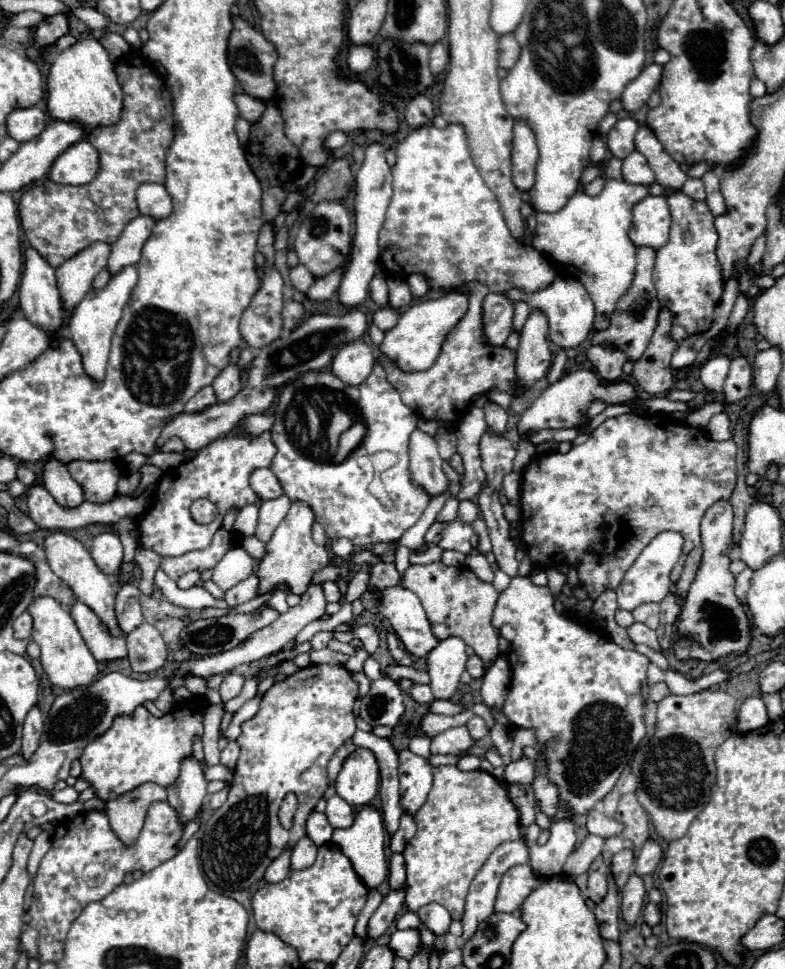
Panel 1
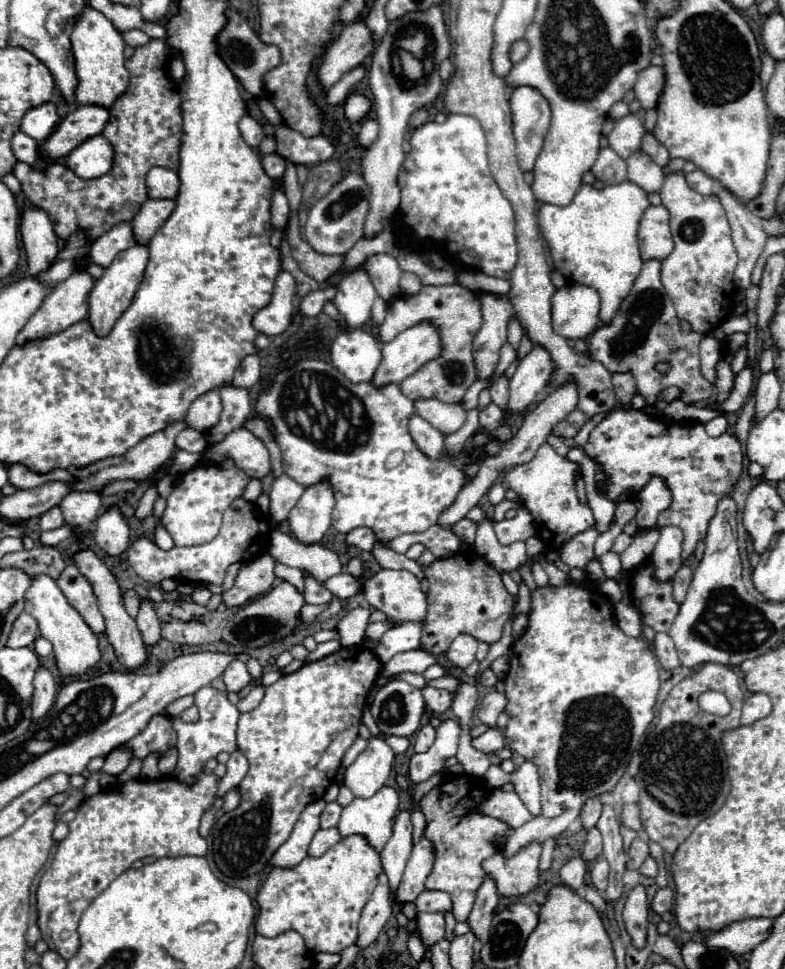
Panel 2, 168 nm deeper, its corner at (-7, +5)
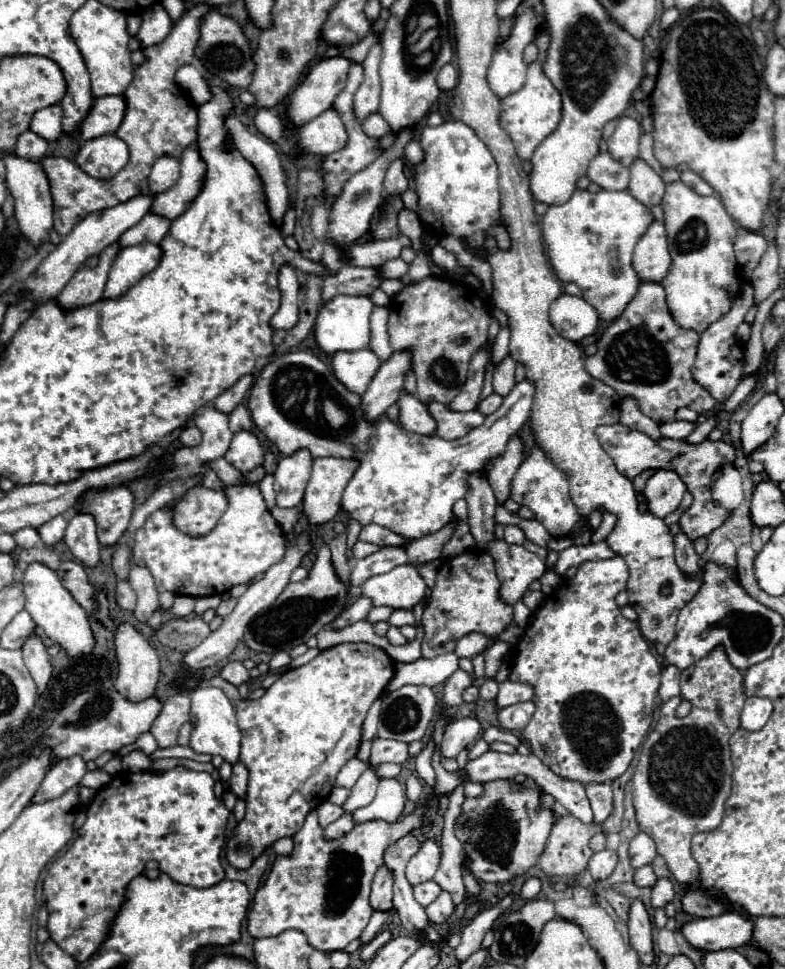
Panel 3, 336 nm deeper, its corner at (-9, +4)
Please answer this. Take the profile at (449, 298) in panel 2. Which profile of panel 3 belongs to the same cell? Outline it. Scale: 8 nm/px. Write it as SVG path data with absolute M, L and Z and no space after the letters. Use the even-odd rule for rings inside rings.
M427 276L417 284L405 286L397 294L397 304L395 296L391 298L389 304L389 338L393 350L407 350L411 352L411 370L415 372L417 378L417 394L423 404L429 402L443 402L449 404L461 390L465 378L467 378L467 368L469 360L473 354L487 342L487 326L489 326L489 312L477 290L451 284L447 280Z

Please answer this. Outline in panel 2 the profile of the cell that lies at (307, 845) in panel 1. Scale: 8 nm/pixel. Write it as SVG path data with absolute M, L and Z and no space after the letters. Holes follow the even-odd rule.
M319 829L309 845L309 855L311 857L321 857L329 847L333 847L335 843L339 843L341 837L337 833L337 829Z

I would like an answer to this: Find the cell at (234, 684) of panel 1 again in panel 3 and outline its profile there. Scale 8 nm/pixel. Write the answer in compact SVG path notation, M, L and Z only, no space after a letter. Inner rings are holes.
M227 662L221 670L221 678L225 678L227 682L239 686L239 684L249 680L249 670L241 662Z

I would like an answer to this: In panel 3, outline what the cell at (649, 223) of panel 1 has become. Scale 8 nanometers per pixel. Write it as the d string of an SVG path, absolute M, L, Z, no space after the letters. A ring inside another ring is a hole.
M653 222L633 252L633 268L641 282L661 282L671 268L663 222Z

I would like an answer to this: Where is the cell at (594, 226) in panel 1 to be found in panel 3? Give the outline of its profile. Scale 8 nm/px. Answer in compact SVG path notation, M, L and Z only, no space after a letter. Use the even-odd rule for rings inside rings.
M575 190L565 204L549 206L543 216L543 240L559 280L565 284L575 282L583 290L583 298L603 320L615 320L633 300L641 284L631 266L631 256L637 240L645 234L651 222L651 210L637 202L627 190L599 190L597 194Z

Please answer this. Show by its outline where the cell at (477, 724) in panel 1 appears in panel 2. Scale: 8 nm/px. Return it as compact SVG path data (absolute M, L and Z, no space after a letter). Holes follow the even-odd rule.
M491 691L483 697L483 701L479 703L479 711L477 711L477 717L481 719L481 723L485 723L487 727L495 727L497 723L497 717L499 713L505 709L507 705L507 699L503 693L497 693L497 691Z

